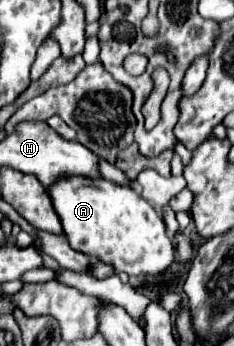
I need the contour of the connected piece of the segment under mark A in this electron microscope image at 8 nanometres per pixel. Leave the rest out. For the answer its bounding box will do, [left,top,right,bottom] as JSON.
[49,176,173,276]

